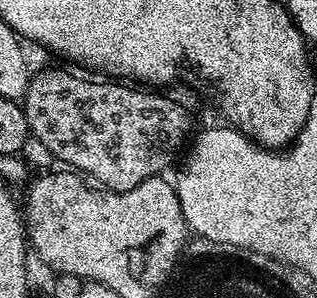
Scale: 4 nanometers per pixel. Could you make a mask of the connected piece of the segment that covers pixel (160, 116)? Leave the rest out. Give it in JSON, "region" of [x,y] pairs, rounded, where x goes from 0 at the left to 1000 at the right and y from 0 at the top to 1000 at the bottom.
{"region":[[[167,228],[120,255],[114,245],[95,265],[73,359],[95,460],[148,490],[170,540],[196,537],[205,547],[196,554],[290,597],[322,631],[397,644],[426,638],[438,611],[479,591],[505,591],[524,574],[517,564],[555,530],[558,507],[571,497],[571,470],[599,466],[596,376],[568,362],[539,326],[517,322],[508,312],[517,305],[448,302],[394,275],[356,279],[369,282],[315,282],[306,268],[265,268],[230,242],[189,242]]]}

